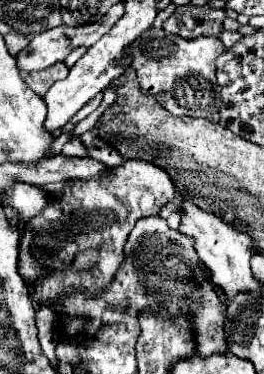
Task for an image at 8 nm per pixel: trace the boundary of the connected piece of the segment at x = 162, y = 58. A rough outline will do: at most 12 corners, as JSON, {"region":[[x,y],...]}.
{"region":[[151,29],[131,65],[171,115],[211,119],[219,39]]}

